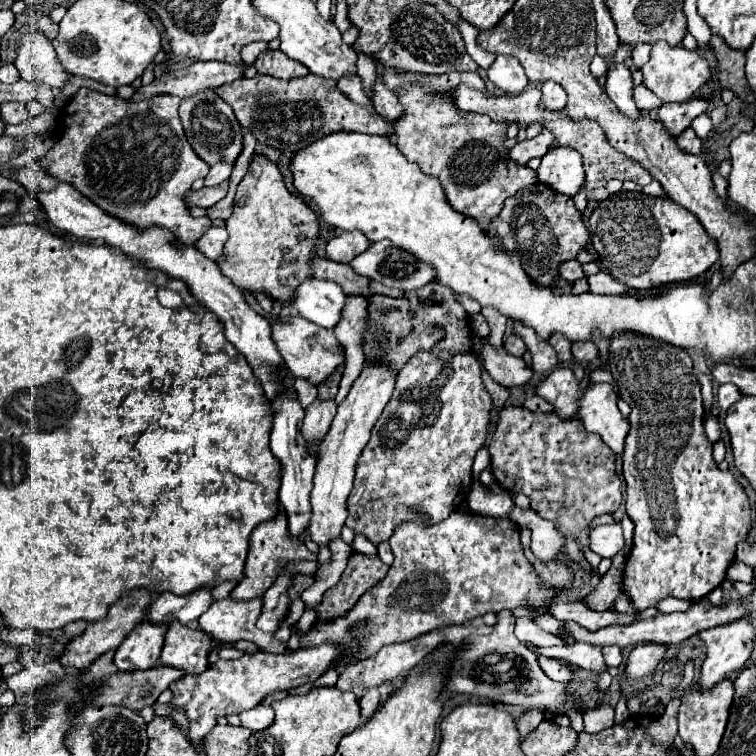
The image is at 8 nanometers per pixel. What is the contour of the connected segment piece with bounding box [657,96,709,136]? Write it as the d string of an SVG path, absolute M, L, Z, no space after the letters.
M693 96L681 104L663 104L661 108L657 108L657 118L671 136L679 136L685 128L689 128L695 116L707 112L707 104L709 102L699 96Z

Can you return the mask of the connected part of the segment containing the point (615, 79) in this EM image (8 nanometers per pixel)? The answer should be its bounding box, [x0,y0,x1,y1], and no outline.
[607,64,641,120]

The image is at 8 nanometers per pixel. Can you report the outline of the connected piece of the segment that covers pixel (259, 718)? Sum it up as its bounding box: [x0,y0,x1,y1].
[239,704,273,732]

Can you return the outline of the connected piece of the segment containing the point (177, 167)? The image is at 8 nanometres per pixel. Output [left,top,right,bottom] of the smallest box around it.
[39,88,211,242]

